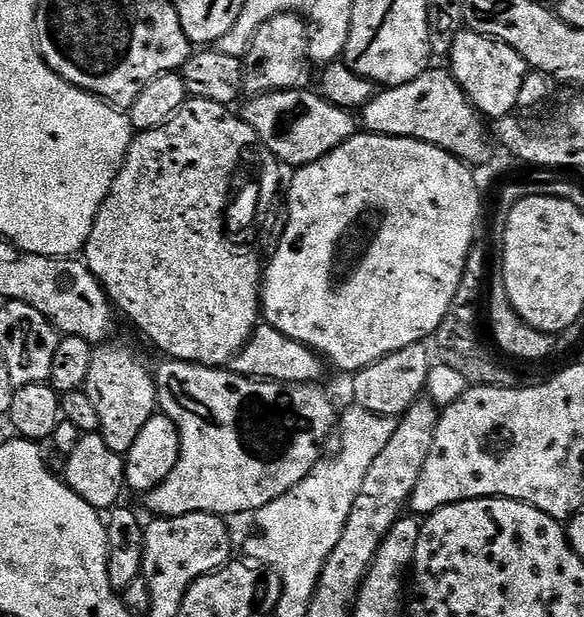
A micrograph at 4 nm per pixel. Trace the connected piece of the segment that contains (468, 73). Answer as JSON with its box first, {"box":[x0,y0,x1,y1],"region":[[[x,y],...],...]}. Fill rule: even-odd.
{"box":[448,29,528,121],"region":[[[464,29],[456,33],[456,41],[452,41],[448,62],[450,74],[454,76],[460,89],[464,89],[479,115],[493,121],[505,115],[513,115],[519,110],[520,88],[528,68],[524,57],[520,57],[520,53],[512,49],[512,45],[504,45],[498,39],[490,39],[486,35]]]}

